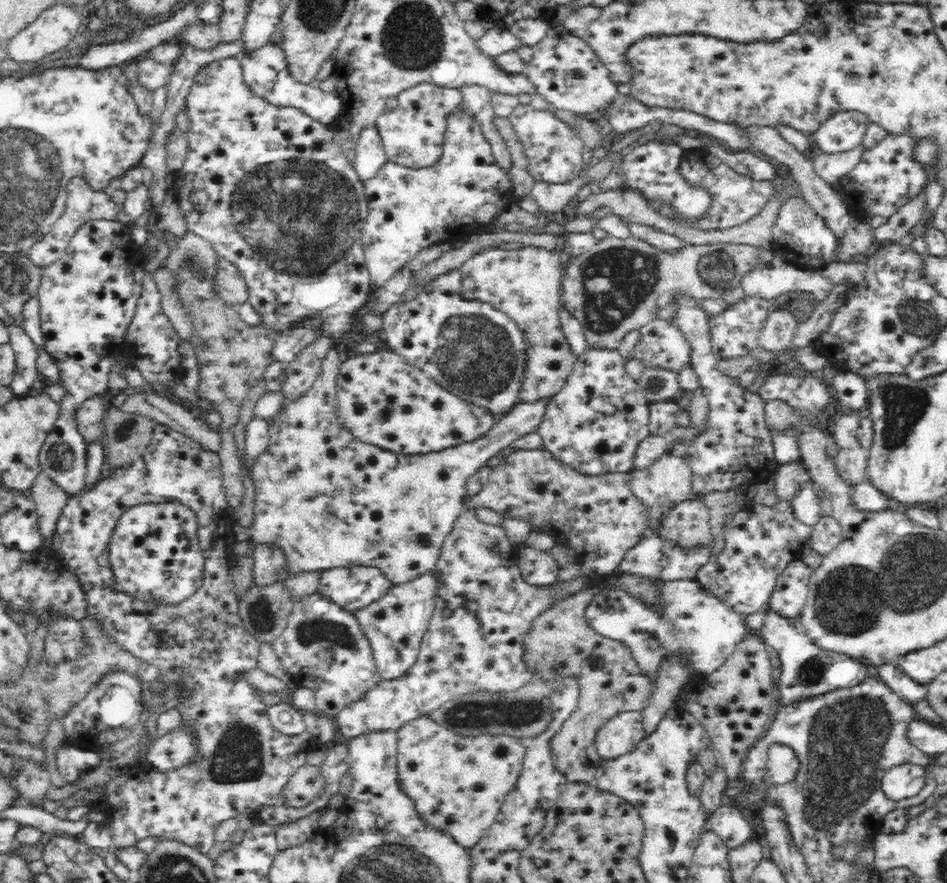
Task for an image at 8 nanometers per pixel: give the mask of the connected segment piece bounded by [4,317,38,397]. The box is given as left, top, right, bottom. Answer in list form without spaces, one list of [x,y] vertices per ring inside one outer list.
[[[11,317],[4,319],[10,330],[10,344],[16,353],[16,372],[9,384],[17,397],[31,394],[32,386],[38,378],[36,359],[38,349],[35,342],[25,334],[23,329],[11,322]]]

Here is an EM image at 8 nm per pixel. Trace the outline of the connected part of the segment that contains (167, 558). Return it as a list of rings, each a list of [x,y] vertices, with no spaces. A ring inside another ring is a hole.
[[[180,500],[134,504],[126,508],[110,536],[108,560],[113,573],[113,588],[148,604],[178,604],[202,587],[205,568],[204,551],[198,535],[196,512]]]

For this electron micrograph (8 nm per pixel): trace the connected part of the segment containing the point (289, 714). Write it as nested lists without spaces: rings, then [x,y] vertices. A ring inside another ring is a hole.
[[[290,699],[280,704],[265,705],[265,713],[274,730],[284,735],[300,735],[305,731],[303,713],[296,709]]]

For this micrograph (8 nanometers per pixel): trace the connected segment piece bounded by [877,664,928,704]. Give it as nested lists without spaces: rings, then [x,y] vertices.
[[[890,664],[880,666],[878,674],[880,674],[877,676],[878,678],[884,680],[900,698],[906,699],[911,704],[926,699],[928,694],[927,683],[914,681],[896,666],[890,666]]]

